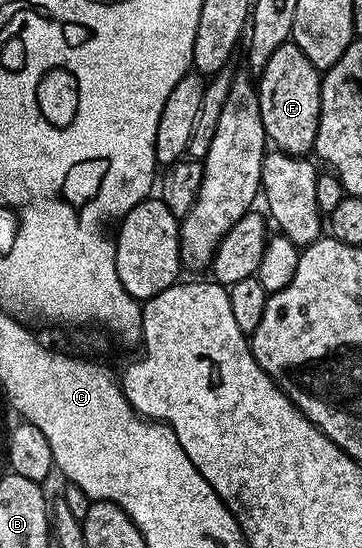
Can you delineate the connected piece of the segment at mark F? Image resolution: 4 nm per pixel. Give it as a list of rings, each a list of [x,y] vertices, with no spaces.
[[[295,44],[281,45],[279,51],[267,59],[267,67],[259,73],[257,94],[265,135],[274,150],[293,157],[306,156],[312,150],[319,131],[321,79],[322,74],[313,66],[311,59],[307,59]]]

